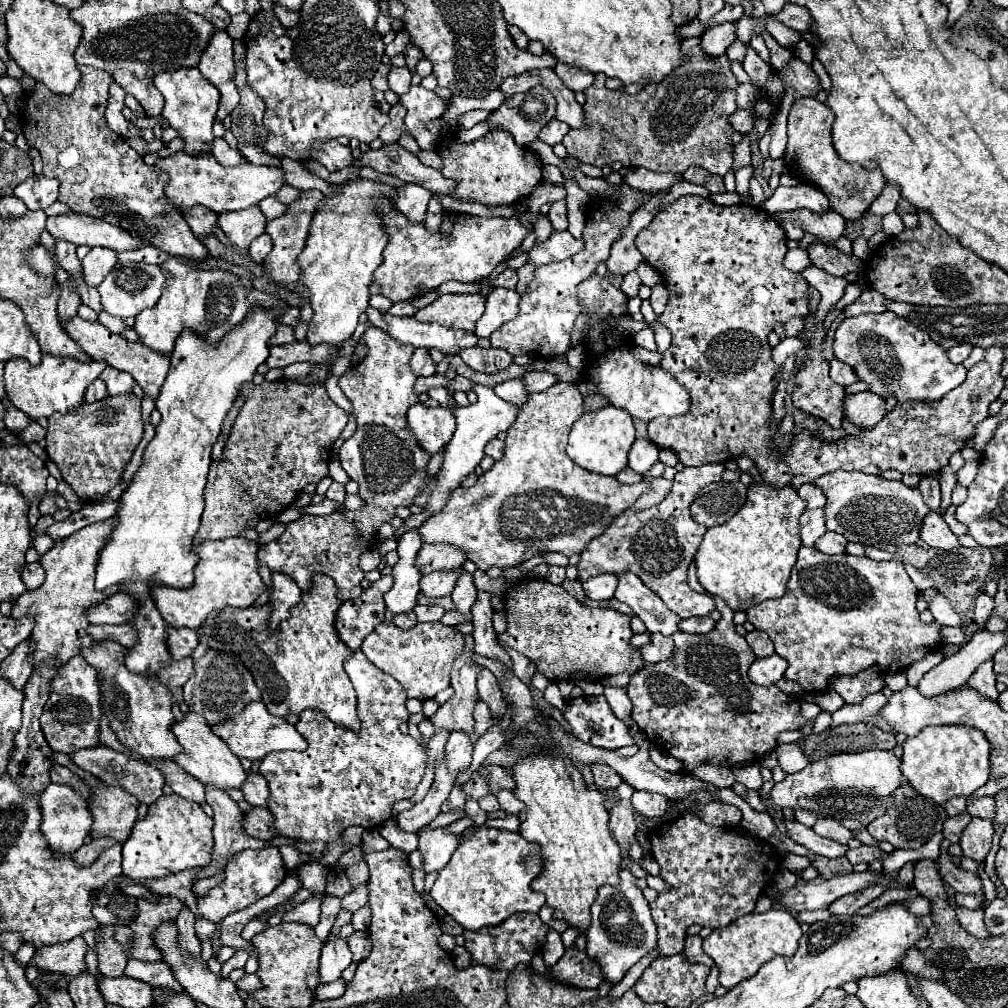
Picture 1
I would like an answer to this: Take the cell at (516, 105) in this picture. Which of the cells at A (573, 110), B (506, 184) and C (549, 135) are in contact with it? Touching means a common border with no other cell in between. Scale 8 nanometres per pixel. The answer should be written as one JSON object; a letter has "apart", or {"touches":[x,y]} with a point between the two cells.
{"A":{"touches":[552,95]},"B":{"touches":[512,136]},"C":{"touches":[544,125]}}

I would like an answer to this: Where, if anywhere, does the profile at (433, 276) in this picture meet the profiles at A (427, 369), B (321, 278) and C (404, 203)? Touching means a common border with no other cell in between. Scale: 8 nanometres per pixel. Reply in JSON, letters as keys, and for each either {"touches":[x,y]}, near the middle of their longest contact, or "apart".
{"A":"apart","B":{"touches":[386,233]},"C":{"touches":[405,215]}}

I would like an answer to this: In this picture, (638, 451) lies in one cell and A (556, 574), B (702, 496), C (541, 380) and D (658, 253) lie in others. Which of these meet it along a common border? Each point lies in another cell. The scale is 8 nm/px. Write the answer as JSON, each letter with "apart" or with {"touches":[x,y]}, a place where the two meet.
{"A":"apart","B":"apart","C":"apart","D":{"touches":[653,443]}}

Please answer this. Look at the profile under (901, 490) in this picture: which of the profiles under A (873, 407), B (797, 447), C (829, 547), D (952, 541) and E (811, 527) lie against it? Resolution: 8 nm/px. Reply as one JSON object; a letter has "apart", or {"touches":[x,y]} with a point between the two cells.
{"A":"apart","B":{"touches":[845,470]},"C":{"touches":[839,533]},"D":{"touches":[922,524]},"E":{"touches":[825,519]}}

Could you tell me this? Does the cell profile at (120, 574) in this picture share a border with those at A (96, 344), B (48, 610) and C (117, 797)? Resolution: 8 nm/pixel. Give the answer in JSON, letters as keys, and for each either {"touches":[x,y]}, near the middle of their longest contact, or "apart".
{"A":{"touches":[165,377]},"B":{"touches":[98,558]},"C":"apart"}

